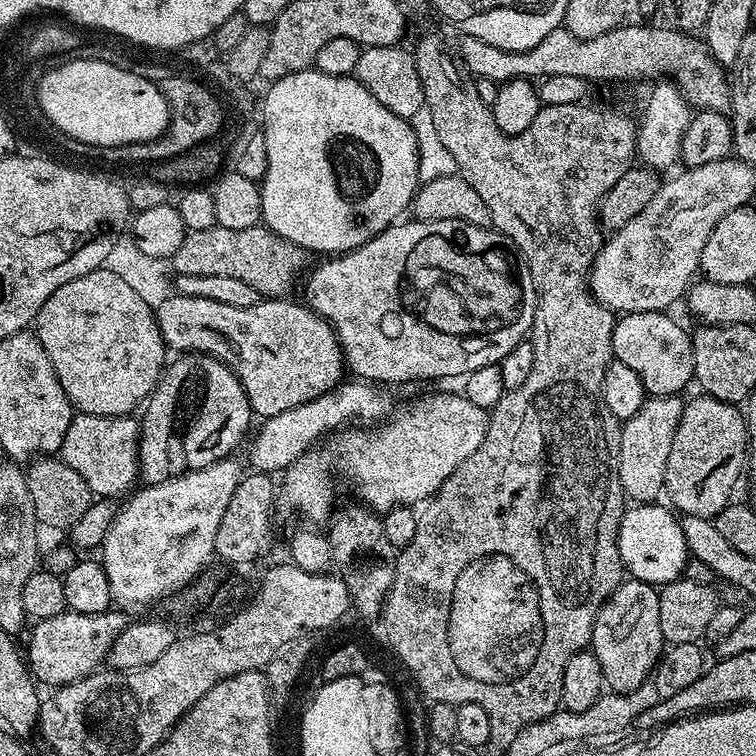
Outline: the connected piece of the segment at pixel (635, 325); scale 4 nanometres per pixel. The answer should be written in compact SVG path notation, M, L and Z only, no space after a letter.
M667 311L662 312L629 312L621 315L612 331L612 354L620 360L638 378L642 378L642 386L649 397L653 396L680 396L683 388L694 380L694 350L689 329L684 329L676 320L668 317Z

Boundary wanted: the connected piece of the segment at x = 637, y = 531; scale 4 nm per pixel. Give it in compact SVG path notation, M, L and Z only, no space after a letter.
M640 502L625 511L620 523L618 546L627 575L653 586L663 586L681 579L690 559L677 513L671 507L663 508L660 502Z

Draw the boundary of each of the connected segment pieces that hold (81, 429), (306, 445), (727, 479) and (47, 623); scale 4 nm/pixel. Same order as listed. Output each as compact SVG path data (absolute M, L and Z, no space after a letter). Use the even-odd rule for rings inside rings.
M73 415L70 430L62 442L58 456L86 482L89 493L96 498L117 498L138 480L138 441L140 425L135 415L86 416Z
M359 378L349 379L336 385L332 391L282 414L274 414L263 421L252 440L248 460L255 471L265 474L283 473L298 457L304 455L317 443L323 432L343 429L345 426L372 426L389 415L388 400L379 392L375 383ZM332 428L332 429L331 429ZM313 443L313 444L312 444ZM277 472L277 473L276 473Z
M696 394L685 403L682 418L674 434L674 446L670 446L670 458L666 458L664 492L669 496L671 507L684 516L707 516L714 518L733 499L736 483L741 483L746 472L748 454L748 421L735 404L727 404L713 396Z
M118 608L108 609L97 615L82 615L65 611L52 619L37 621L28 640L26 660L29 671L39 683L52 684L57 688L91 675L100 662L105 661L110 645L126 626L125 613Z

